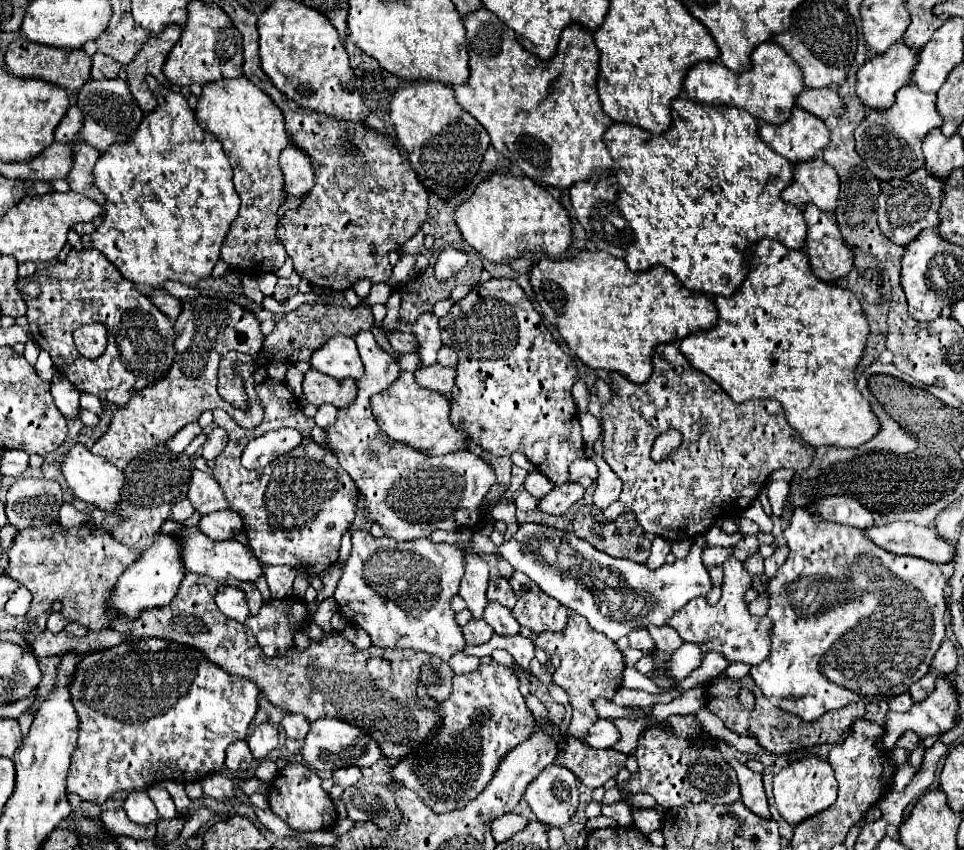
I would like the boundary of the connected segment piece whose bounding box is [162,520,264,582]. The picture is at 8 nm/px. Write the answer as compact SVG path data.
M166 520L162 524L162 530L170 532L182 540L182 560L184 560L184 566L188 572L206 574L206 576L212 576L214 580L234 578L234 580L242 580L242 582L256 582L260 576L264 576L260 560L252 554L252 550L248 546L244 546L236 540L214 542L208 536L204 536L198 528L188 528L174 520Z

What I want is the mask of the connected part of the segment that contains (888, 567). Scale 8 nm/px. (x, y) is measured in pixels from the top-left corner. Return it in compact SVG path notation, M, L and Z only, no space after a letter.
M796 508L792 522L788 530L784 532L786 544L788 544L788 560L784 566L780 566L780 572L768 582L768 594L770 594L770 610L768 616L774 620L772 628L772 652L768 660L764 660L758 666L750 668L750 676L754 678L756 686L764 692L764 696L778 708L802 718L804 722L818 720L824 712L844 708L852 702L886 702L892 696L908 692L908 688L924 678L930 670L930 662L940 648L944 634L946 634L946 624L944 624L944 612L946 612L946 578L942 576L940 568L936 564L928 564L926 560L914 558L914 556L896 556L892 552L886 552L884 548L876 546L860 528L854 526L844 526L844 524L812 524L808 520L808 508Z

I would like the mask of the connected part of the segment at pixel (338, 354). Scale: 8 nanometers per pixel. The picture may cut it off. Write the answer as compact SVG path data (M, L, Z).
M332 336L324 348L316 350L312 356L312 368L336 379L353 378L359 380L364 373L364 364L358 354L356 342L350 336Z

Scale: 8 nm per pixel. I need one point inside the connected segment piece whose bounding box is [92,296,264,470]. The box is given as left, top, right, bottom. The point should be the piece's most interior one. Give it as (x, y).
(208, 329)

